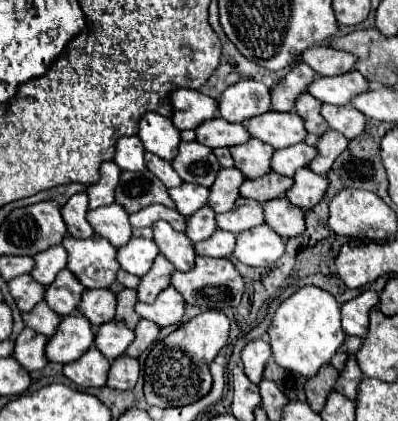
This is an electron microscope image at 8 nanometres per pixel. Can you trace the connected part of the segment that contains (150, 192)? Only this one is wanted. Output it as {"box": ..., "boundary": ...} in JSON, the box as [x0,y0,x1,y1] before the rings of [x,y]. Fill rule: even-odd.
{"box":[115,169,175,213],"boundary":[[[149,169],[123,171],[123,177],[115,189],[115,199],[127,209],[127,213],[137,213],[139,209],[153,203],[175,207],[163,181],[159,181],[159,177]]]}

